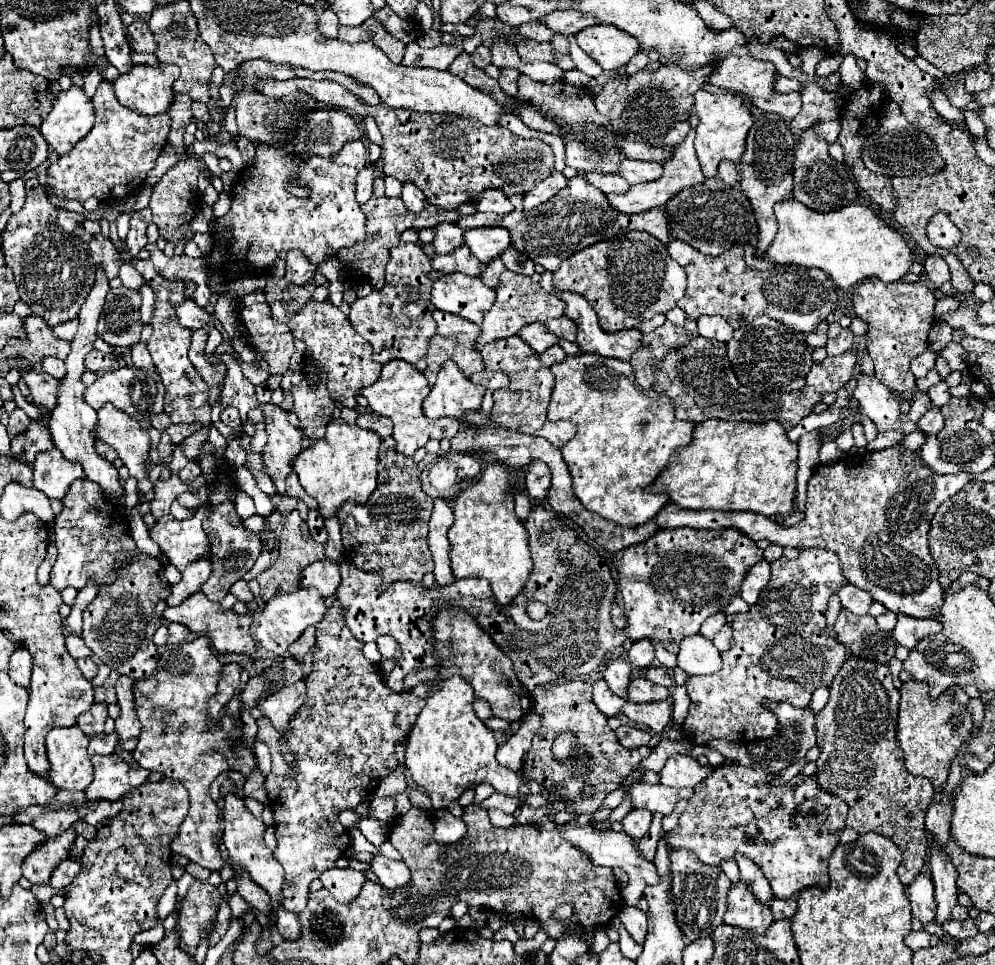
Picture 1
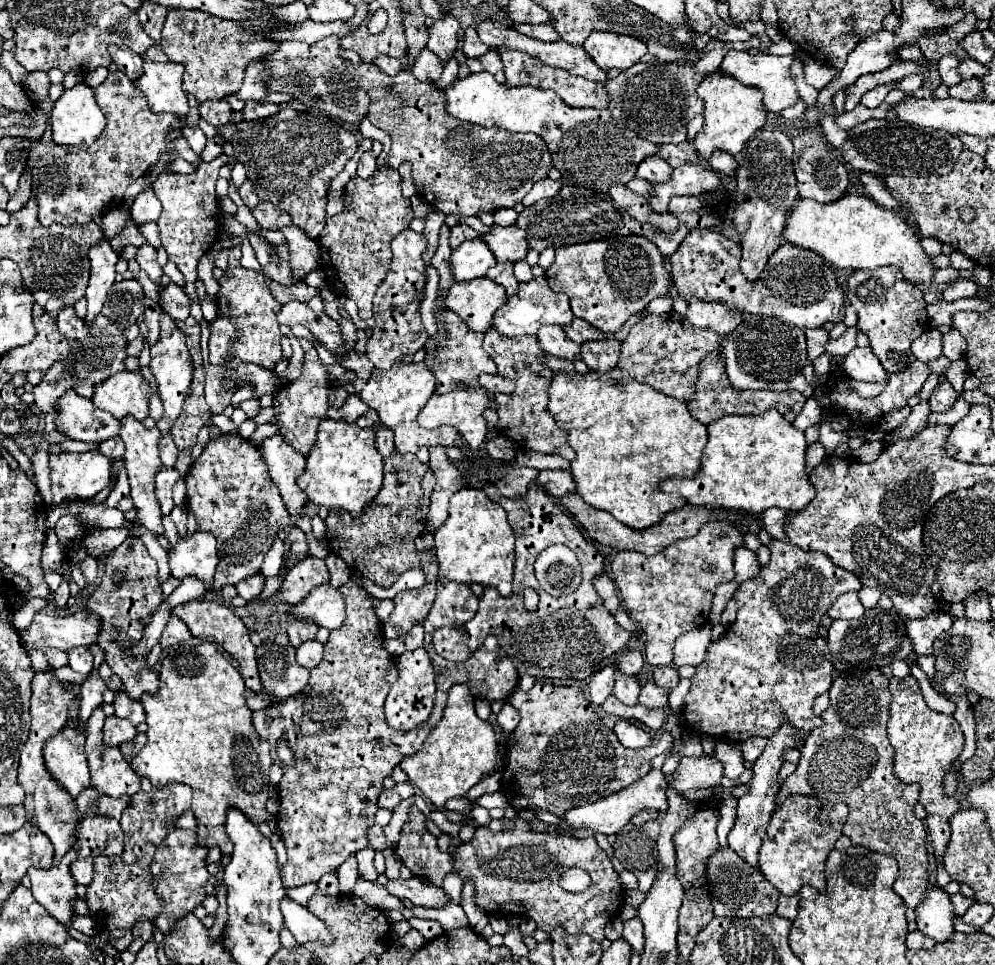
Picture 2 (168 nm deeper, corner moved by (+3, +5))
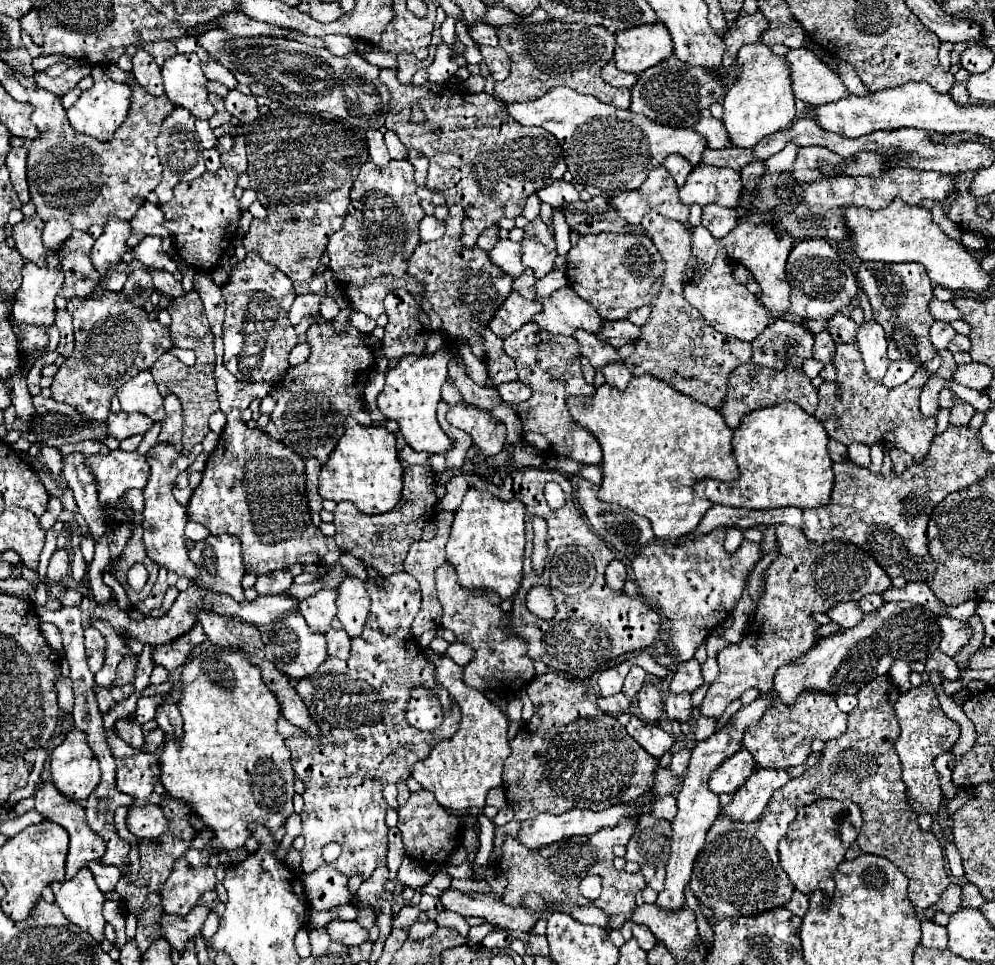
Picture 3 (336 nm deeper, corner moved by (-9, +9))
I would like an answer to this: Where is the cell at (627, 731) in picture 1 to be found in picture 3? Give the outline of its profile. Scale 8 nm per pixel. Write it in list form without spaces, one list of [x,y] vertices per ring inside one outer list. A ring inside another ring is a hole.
[[[632,716],[630,724],[626,726],[628,734],[642,746],[648,750],[648,754],[652,754],[654,758],[660,758],[664,752],[668,752],[674,744],[674,738],[662,730],[658,724],[640,720],[636,716]]]

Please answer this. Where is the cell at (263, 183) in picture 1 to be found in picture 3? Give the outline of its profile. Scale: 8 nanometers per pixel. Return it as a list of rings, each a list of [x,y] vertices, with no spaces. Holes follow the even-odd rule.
[[[146,236],[138,246],[134,246],[132,256],[140,260],[144,266],[152,268],[166,268],[170,274],[178,274],[176,264],[170,260],[170,256],[162,250],[162,240],[158,236]]]

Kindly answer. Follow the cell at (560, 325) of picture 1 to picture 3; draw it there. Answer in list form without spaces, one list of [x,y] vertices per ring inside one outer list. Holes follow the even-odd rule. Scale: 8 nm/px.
[[[614,320],[614,322],[604,322],[602,332],[598,334],[598,338],[602,342],[610,342],[614,348],[620,348],[624,344],[634,344],[638,340],[640,326],[628,322],[628,320]]]

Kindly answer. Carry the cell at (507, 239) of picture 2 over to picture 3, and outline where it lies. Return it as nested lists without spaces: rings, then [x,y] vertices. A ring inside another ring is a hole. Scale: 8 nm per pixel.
[[[542,220],[526,226],[526,238],[522,240],[522,248],[522,262],[534,270],[534,276],[538,280],[554,270],[554,260],[558,256],[556,240]]]

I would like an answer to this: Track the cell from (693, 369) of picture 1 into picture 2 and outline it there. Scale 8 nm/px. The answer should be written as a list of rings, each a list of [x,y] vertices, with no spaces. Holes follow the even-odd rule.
[[[706,354],[702,358],[702,366],[698,366],[698,382],[696,382],[696,398],[688,402],[688,412],[700,420],[702,424],[710,424],[726,414],[748,414],[758,416],[764,414],[770,408],[776,408],[788,422],[794,422],[794,418],[800,414],[806,398],[800,392],[772,392],[772,390],[754,390],[754,392],[740,392],[734,390],[728,382],[726,370],[724,370],[724,356],[722,354]]]

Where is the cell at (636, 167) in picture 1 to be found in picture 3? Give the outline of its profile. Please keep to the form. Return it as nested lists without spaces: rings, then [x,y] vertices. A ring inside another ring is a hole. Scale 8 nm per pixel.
[[[668,156],[664,160],[664,166],[670,170],[670,174],[672,174],[672,178],[676,180],[678,186],[682,186],[686,182],[688,174],[692,172],[692,164],[682,156]]]

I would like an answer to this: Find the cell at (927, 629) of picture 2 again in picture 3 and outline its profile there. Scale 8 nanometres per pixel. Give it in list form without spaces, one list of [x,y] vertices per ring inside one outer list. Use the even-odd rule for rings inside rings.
[[[940,616],[940,630],[942,630],[940,650],[950,658],[954,658],[960,652],[960,648],[964,648],[972,638],[972,628],[956,618]]]

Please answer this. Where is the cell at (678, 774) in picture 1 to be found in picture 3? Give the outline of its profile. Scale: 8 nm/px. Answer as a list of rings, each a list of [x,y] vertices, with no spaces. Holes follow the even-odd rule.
[[[742,748],[732,758],[728,758],[722,766],[718,766],[718,770],[708,780],[708,786],[716,794],[722,792],[734,794],[734,790],[738,790],[738,786],[742,786],[742,782],[746,782],[746,778],[750,778],[754,770],[756,770],[754,756],[746,748]]]

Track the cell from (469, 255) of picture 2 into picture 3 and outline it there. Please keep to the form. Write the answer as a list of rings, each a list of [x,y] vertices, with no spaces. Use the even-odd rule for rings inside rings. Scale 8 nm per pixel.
[[[500,240],[496,248],[488,252],[488,256],[496,266],[500,266],[506,274],[512,274],[514,278],[518,278],[518,274],[526,270],[526,266],[522,264],[522,246],[518,242]]]

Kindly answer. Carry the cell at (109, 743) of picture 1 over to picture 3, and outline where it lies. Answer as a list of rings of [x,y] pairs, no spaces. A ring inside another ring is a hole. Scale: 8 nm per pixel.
[[[120,718],[120,720],[116,720],[116,728],[114,728],[114,730],[118,732],[118,736],[120,736],[126,744],[130,744],[130,746],[134,746],[134,748],[138,748],[138,750],[144,746],[142,728],[140,728],[140,724],[138,724],[136,720]]]

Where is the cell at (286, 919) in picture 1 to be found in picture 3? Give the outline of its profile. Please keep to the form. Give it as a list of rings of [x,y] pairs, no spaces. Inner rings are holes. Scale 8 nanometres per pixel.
[[[342,920],[330,922],[328,934],[332,940],[338,940],[348,946],[358,946],[358,944],[366,942],[366,938],[368,938],[368,930],[362,930],[362,926],[358,926],[358,922],[342,922]]]

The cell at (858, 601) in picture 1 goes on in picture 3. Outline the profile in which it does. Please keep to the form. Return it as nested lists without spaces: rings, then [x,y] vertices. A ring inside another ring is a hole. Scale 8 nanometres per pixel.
[[[840,602],[838,606],[830,608],[826,614],[840,628],[854,628],[862,620],[862,616],[864,616],[864,612],[860,610],[858,602]]]

